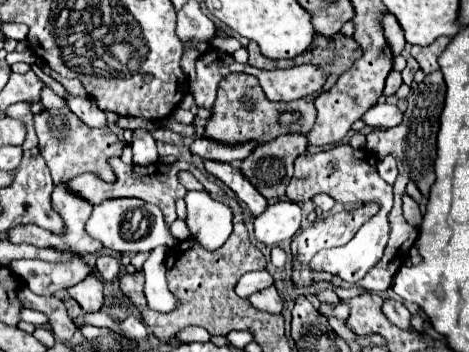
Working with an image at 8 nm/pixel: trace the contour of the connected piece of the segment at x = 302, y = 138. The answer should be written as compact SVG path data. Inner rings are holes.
M286 134L286 136L278 136L272 142L264 144L264 146L256 146L244 160L240 166L240 172L256 186L256 190L268 198L268 200L276 200L284 196L284 190L292 178L292 164L296 160L298 154L306 152L308 148L308 138L306 134Z

